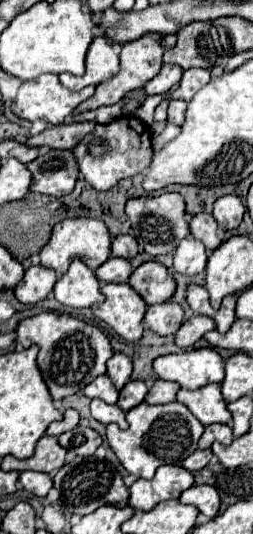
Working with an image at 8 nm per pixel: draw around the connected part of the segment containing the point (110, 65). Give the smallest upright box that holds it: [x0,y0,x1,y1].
[58,35,120,91]

